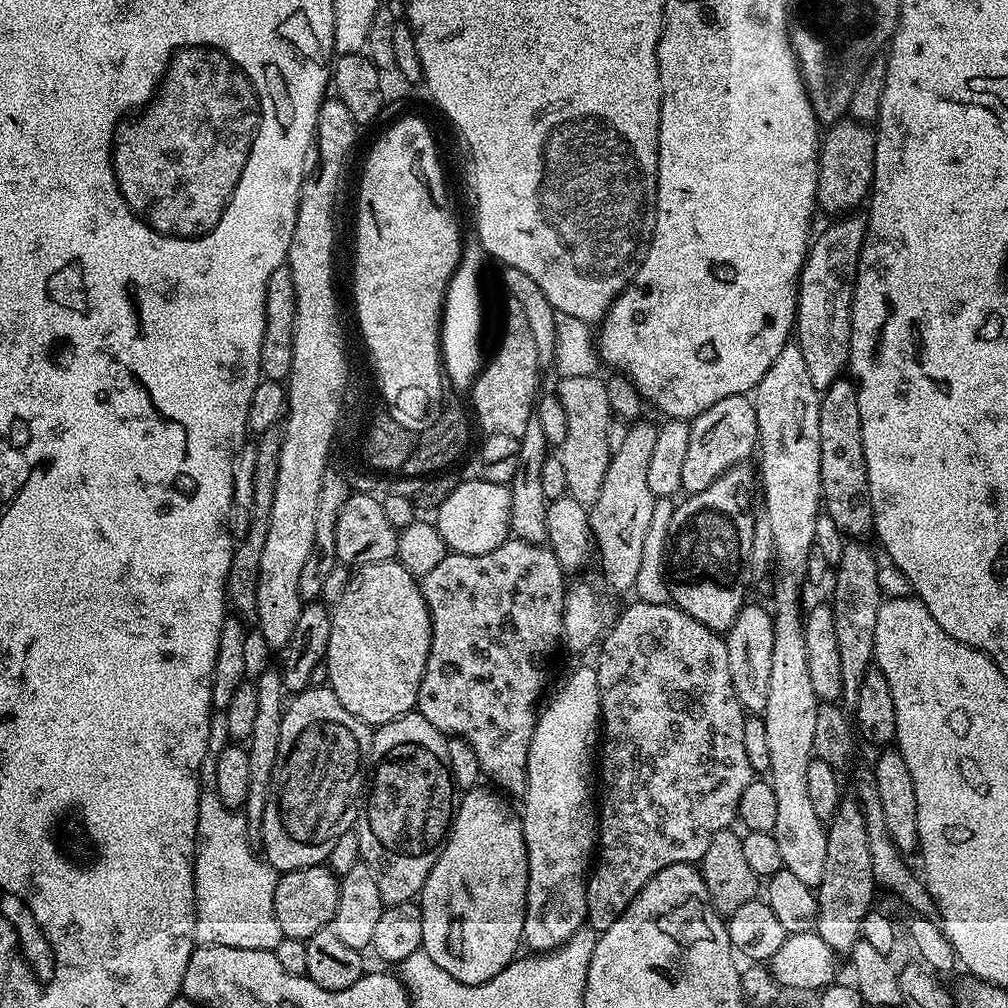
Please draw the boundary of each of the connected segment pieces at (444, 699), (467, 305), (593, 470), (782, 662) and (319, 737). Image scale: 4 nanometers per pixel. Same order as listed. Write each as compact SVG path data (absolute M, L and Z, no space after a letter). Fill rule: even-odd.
M509 538L504 541L502 546L490 550L486 554L462 554L449 551L442 558L442 562L438 562L438 566L434 566L434 570L430 570L430 574L426 574L419 581L420 593L424 595L424 601L432 619L432 637L430 638L426 670L422 674L422 682L418 690L416 708L424 715L426 722L430 722L430 726L434 726L439 732L444 733L445 737L467 740L468 745L474 750L474 754L478 754L481 773L487 779L489 776L493 780L491 783L505 793L523 793L528 781L528 751L536 729L538 705L541 703L540 695L543 694L544 687L548 684L548 660L544 655L554 651L559 644L561 647L564 635L564 594L566 591L564 579L566 579L564 567L560 565L551 548L544 544L531 544L525 540Z
M474 232L465 235L461 245L459 265L448 283L447 298L444 301L444 314L441 319L441 357L444 367L445 377L449 385L454 389L467 393L476 375L482 366L482 356L480 360L480 334L482 332L482 318L484 316L484 290L482 288L482 274L488 263L488 255L480 242L480 237Z
M593 374L564 378L554 388L556 397L562 402L562 410L566 410L566 442L558 445L558 455L566 474L567 495L574 502L585 506L598 502L602 481L606 479L606 470L613 454L606 442L606 425L613 416L612 407L610 398L606 398L606 383L598 377L599 375Z
M790 342L786 346L782 346L782 354L778 354L778 358L774 358L774 363L770 366L770 370L766 370L766 374L762 374L762 382L758 382L758 386L754 389L754 403L756 406L756 417L758 418L758 457L760 456L760 464L758 463L758 484L764 488L764 497L762 503L766 508L767 514L770 514L770 530L772 531L772 546L774 549L774 560L778 565L780 563L780 578L776 582L776 590L774 592L774 600L776 602L776 610L774 608L774 662L770 662L770 690L766 694L766 706L762 713L762 719L766 726L766 735L770 746L770 783L774 790L774 815L777 819L774 821L774 830L771 832L774 839L778 842L778 850L782 854L782 862L786 870L790 870L790 874L794 874L801 882L806 882L813 886L819 886L822 882L822 870L826 866L826 842L828 834L826 831L825 821L818 818L818 814L814 814L814 805L810 802L810 792L806 790L806 770L810 770L810 762L814 758L814 725L818 722L818 710L822 707L821 701L816 699L814 694L814 686L810 683L810 666L806 666L806 638L804 637L804 616L802 608L800 612L800 583L805 583L806 577L806 562L808 555L813 548L815 542L814 526L817 516L822 512L822 497L820 495L820 463L822 462L822 454L820 453L820 439L818 438L818 410L820 409L821 393L816 391L811 382L810 373L806 370L805 359L802 358L802 350L796 342Z
M309 686L287 701L282 718L282 738L278 742L278 758L274 762L274 774L259 835L259 839L264 840L263 859L277 873L324 864L330 850L334 850L334 842L338 842L338 838L342 838L342 834L346 834L346 830L357 823L362 808L356 803L359 800L361 803L362 793L370 776L372 733L373 729L354 718L354 714L350 714L350 710L346 710L346 706L338 702L336 695L327 686Z

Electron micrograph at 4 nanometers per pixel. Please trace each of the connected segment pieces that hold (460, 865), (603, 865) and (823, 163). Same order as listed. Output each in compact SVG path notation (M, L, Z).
M477 786L467 789L461 795L464 796L461 800L459 797L458 803L454 808L452 826L448 830L448 838L444 841L444 847L441 848L438 854L438 862L434 862L434 870L430 870L430 878L426 878L424 889L422 889L418 897L418 903L422 910L422 951L430 954L430 958L434 958L435 964L442 966L442 970L446 970L446 974L450 974L450 978L458 978L458 982L463 984L481 984L486 982L490 978L494 978L494 974L502 971L509 962L517 959L518 953L521 951L519 948L522 948L524 923L526 922L528 851L526 850L526 838L524 837L524 822L521 813L517 809L515 812L503 800L505 797L499 791L493 790L491 787L488 787L489 789L484 787Z
M643 598L637 599L637 601L637 604L630 605L621 616L619 613L613 619L610 627L599 641L600 657L594 661L594 667L598 674L598 686L600 687L600 714L602 717L602 755L598 760L598 776L599 779L600 776L604 779L604 797L599 797L598 800L598 855L595 857L594 867L591 869L588 885L586 886L586 914L588 915L586 924L587 927L593 928L598 934L610 930L610 926L614 926L614 922L618 922L618 918L626 910L626 906L630 906L630 902L638 894L638 890L642 890L642 886L646 886L646 882L650 882L650 878L654 878L654 874L658 874L658 870L666 870L666 866L674 866L675 864L696 864L702 858L702 854L706 854L706 849L710 847L710 838L714 838L714 834L721 832L724 828L733 827L736 820L736 811L738 810L738 801L742 798L746 786L750 786L750 782L754 779L750 761L746 758L746 749L742 746L742 730L744 729L746 713L744 707L738 702L738 694L734 694L734 682L730 682L730 658L726 658L724 636L719 632L712 632L706 626L702 626L702 622L690 618L690 614L686 614L671 602L660 604L664 602L653 602Z
M837 121L823 133L816 190L817 207L822 212L824 210L829 216L840 216L857 209L854 207L867 199L872 186L875 153L875 133L863 123Z

